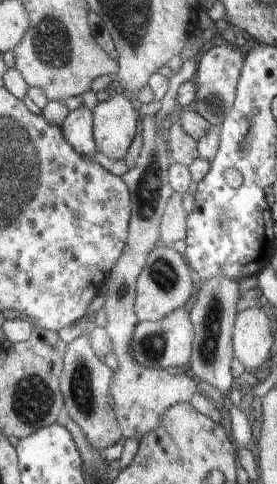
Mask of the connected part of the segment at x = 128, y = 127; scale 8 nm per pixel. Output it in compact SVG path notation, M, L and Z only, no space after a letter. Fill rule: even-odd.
M118 93L111 100L99 102L93 111L93 139L98 152L108 156L110 160L125 160L132 140L136 136L136 122L139 112L134 109L131 100Z

